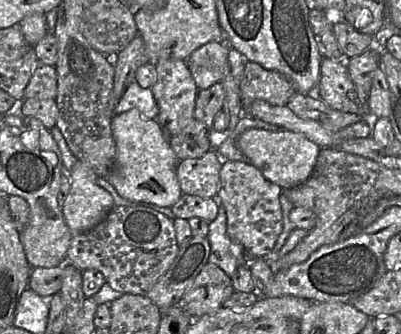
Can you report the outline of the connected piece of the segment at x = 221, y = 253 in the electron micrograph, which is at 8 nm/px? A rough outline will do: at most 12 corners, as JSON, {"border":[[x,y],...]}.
{"border":[[225,208],[208,224],[209,262],[231,277],[250,257],[230,238]]}

